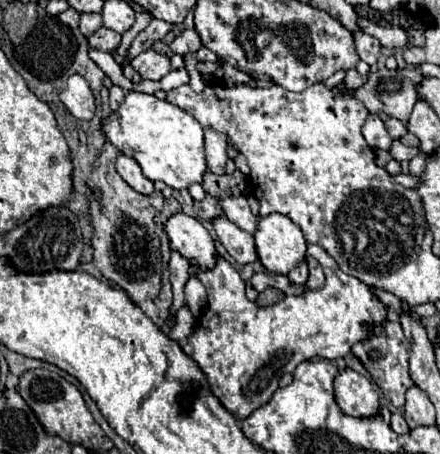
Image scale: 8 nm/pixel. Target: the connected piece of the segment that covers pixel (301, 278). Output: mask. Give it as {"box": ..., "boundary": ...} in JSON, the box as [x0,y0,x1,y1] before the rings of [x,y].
{"box":[289,261,309,285],"boundary":[[[303,261],[301,265],[297,265],[289,275],[289,281],[291,283],[297,283],[297,285],[305,285],[307,283],[307,277],[309,277],[309,273],[307,273],[307,263]]]}

